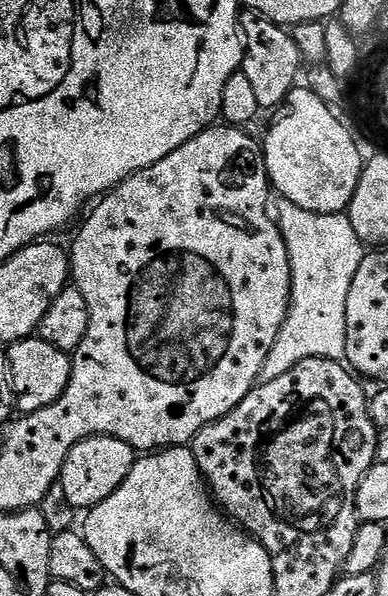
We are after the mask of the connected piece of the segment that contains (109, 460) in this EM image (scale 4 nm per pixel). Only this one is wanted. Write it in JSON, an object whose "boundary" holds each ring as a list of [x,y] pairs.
{"boundary":[[[90,436],[69,450],[65,458],[59,484],[65,490],[65,498],[77,510],[96,508],[105,498],[109,498],[125,482],[129,470],[133,470],[137,459],[135,449],[112,436]]]}

